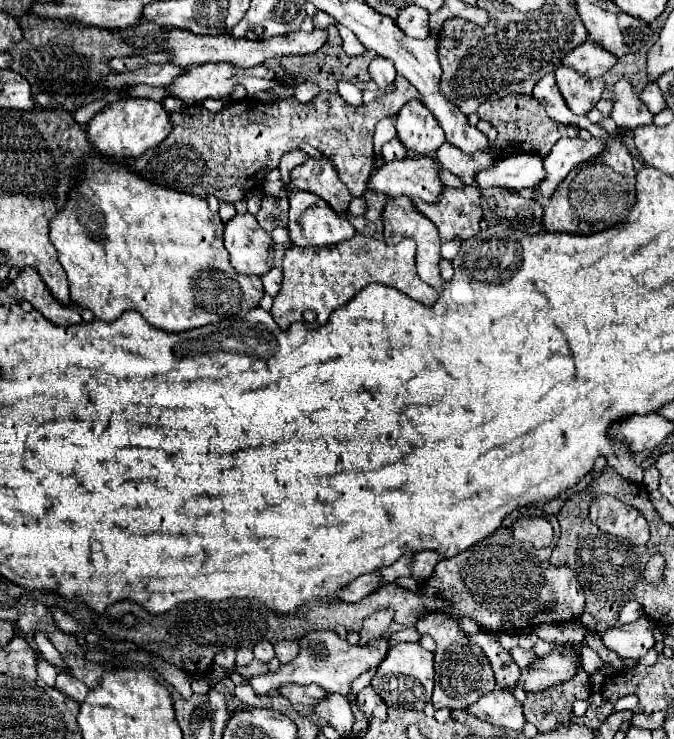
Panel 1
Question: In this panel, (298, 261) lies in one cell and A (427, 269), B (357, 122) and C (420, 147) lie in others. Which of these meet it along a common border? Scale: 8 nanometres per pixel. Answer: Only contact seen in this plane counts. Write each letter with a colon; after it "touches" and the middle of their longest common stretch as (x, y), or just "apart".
A: touches (415, 264)
B: apart
C: apart

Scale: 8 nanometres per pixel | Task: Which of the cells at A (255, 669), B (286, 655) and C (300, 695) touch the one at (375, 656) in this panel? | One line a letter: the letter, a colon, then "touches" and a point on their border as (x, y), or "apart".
A: touches (258, 675)
B: touches (295, 657)
C: touches (303, 684)

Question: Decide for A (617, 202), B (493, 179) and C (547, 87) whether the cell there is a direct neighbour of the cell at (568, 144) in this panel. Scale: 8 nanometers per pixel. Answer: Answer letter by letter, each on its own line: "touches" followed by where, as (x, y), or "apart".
A: touches (577, 167)
B: touches (545, 174)
C: touches (599, 138)

